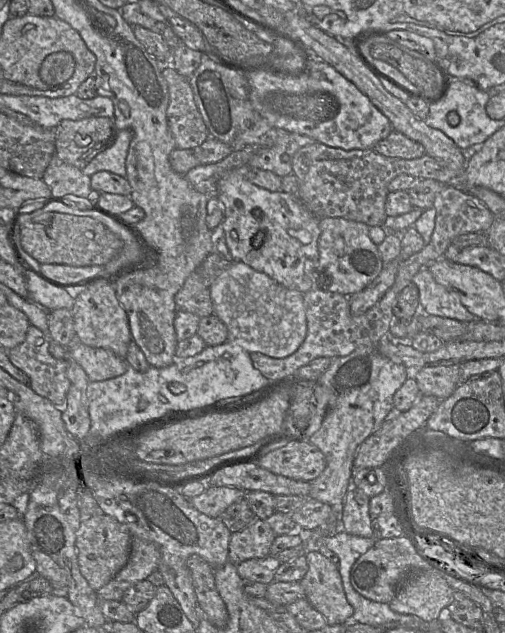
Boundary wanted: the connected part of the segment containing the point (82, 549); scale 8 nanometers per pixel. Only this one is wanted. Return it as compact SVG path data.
M102 514L81 522L76 533L77 561L82 576L95 591L106 585L127 564L132 536L128 528L112 516Z

